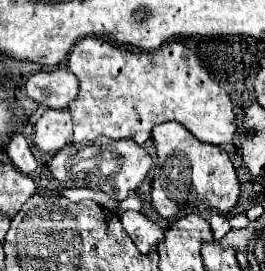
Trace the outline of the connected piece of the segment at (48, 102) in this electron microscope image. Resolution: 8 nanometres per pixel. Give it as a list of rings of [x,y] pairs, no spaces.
[[[66,71],[34,73],[26,81],[26,91],[36,103],[48,109],[66,109],[78,95],[78,83],[76,77]]]

